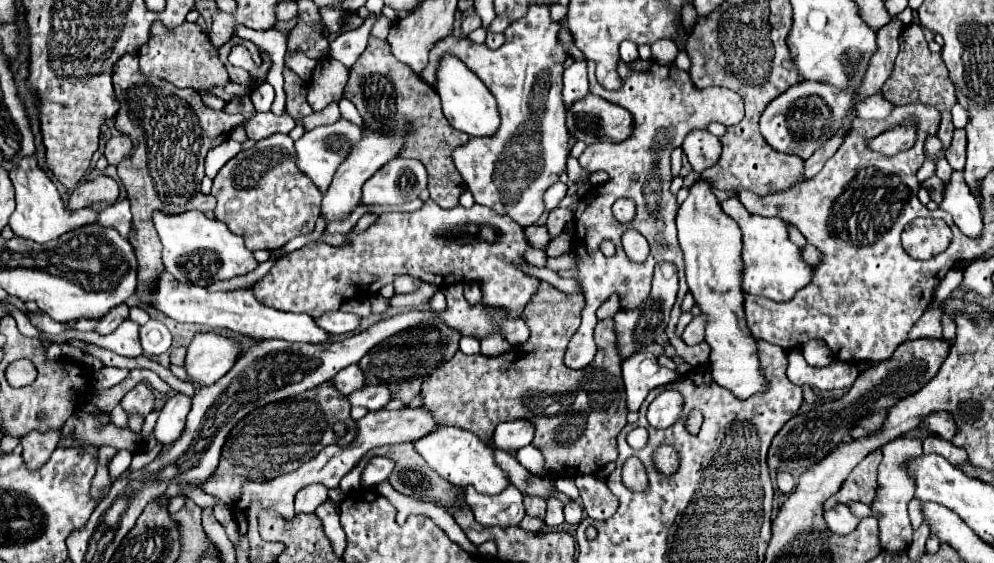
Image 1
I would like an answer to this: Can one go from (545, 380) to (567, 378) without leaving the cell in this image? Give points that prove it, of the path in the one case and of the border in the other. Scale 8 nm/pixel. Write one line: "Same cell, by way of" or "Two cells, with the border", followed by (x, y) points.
Same cell, by way of (549, 385)

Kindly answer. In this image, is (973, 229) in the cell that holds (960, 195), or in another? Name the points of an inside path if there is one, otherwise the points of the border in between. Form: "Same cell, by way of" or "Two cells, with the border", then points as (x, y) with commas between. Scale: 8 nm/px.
Same cell, by way of (965, 212)

